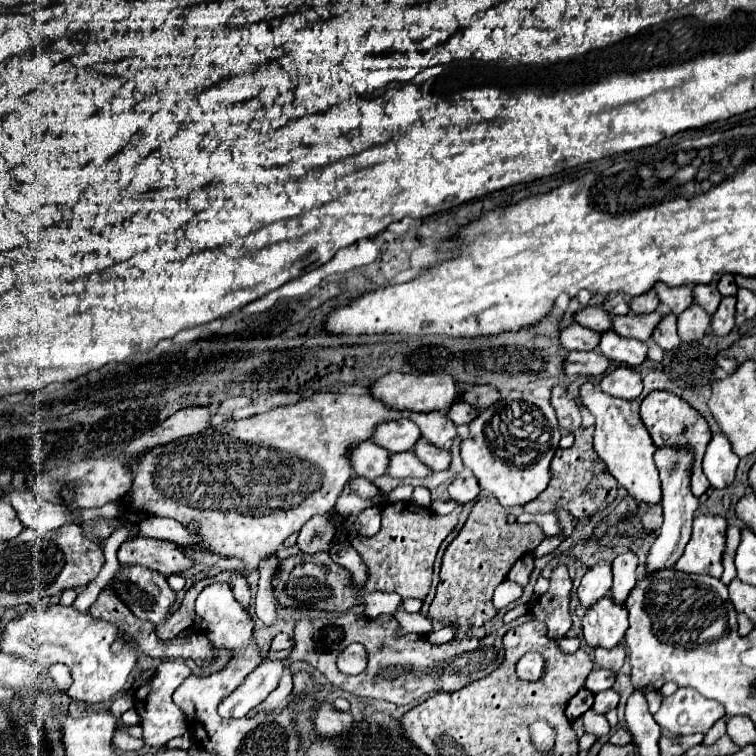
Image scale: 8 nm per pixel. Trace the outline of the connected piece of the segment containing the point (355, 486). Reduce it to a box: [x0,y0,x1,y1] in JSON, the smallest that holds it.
[349,478,379,498]

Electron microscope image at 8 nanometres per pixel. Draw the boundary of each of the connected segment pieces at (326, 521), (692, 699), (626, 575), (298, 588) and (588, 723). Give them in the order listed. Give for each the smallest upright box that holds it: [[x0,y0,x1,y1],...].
[[297,516,339,554],[653,688,725,736],[611,552,637,604],[273,556,357,612],[583,710,609,738]]

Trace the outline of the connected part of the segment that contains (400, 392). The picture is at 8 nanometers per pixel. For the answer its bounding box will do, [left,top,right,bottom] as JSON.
[369,372,459,412]

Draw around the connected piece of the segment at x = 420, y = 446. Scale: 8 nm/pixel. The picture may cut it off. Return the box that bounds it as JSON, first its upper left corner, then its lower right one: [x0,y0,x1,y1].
[413,438,451,472]

